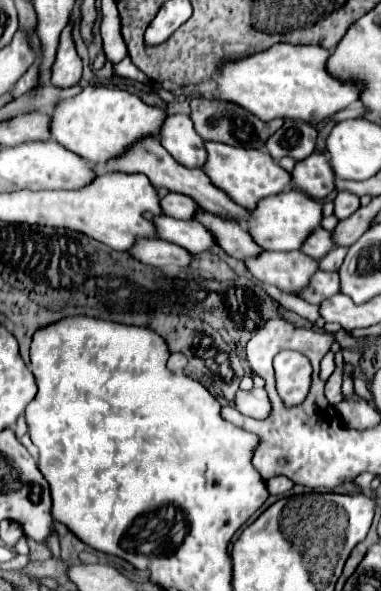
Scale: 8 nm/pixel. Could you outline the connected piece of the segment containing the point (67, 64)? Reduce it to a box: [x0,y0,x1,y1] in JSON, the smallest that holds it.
[51,26,83,88]

